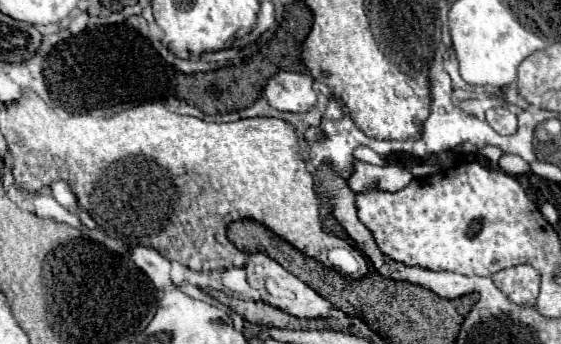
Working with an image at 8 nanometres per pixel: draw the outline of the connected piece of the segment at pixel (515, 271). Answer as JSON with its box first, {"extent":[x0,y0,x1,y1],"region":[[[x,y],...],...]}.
{"extent":[492,265,540,307],"region":[[[530,265],[502,269],[492,275],[494,285],[516,305],[532,307],[540,291],[540,275]]]}

